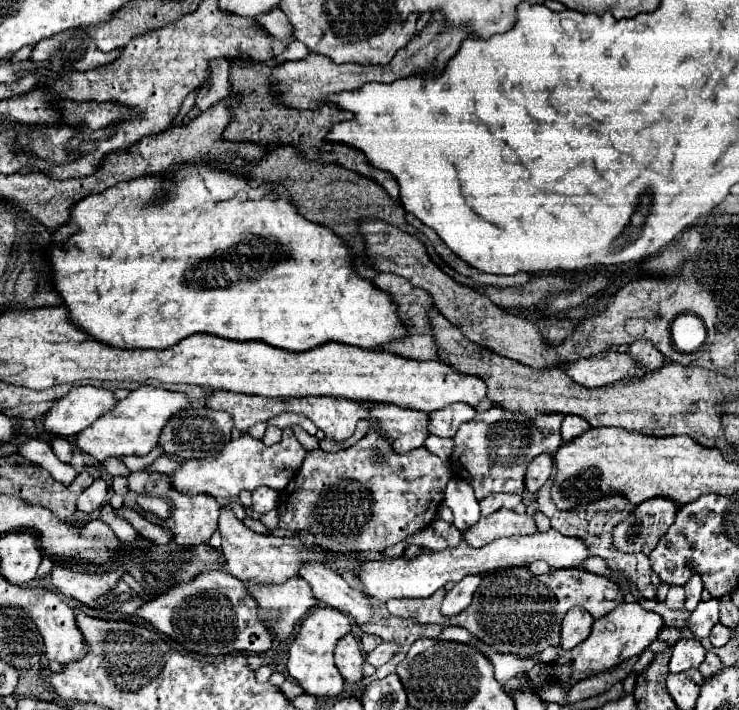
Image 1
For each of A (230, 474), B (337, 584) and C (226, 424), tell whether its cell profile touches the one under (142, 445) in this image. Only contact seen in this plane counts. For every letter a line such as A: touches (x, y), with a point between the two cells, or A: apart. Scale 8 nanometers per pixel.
A: apart
B: apart
C: touches (168, 422)

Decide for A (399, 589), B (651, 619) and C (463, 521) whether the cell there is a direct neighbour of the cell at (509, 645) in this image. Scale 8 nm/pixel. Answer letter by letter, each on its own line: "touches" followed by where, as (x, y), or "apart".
A: touches (505, 567)
B: touches (609, 611)
C: apart

